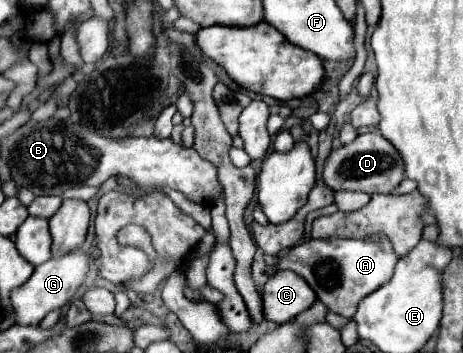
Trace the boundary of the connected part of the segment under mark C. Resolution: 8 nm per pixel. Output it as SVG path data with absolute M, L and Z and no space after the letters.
M290 270L276 272L276 276L270 278L262 288L262 298L266 320L276 324L294 320L316 300L314 290L306 284L306 280Z

